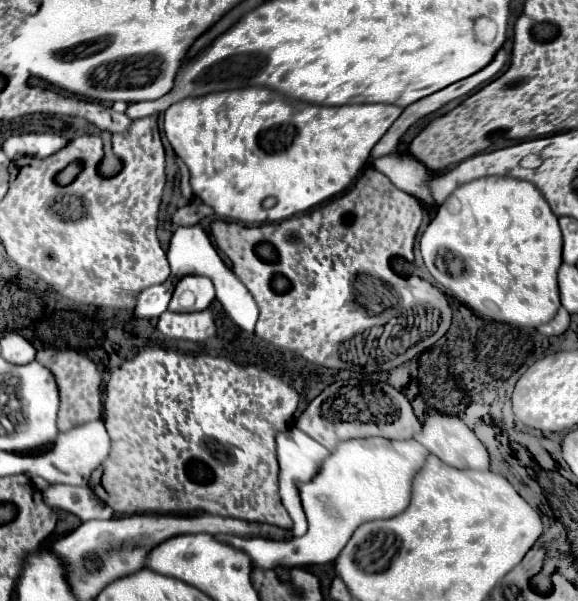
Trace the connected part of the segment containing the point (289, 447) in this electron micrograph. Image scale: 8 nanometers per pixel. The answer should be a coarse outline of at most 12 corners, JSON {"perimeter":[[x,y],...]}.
{"perimeter":[[297,427],[277,435],[279,495],[293,535],[307,531],[299,481],[311,481],[329,449]]}

